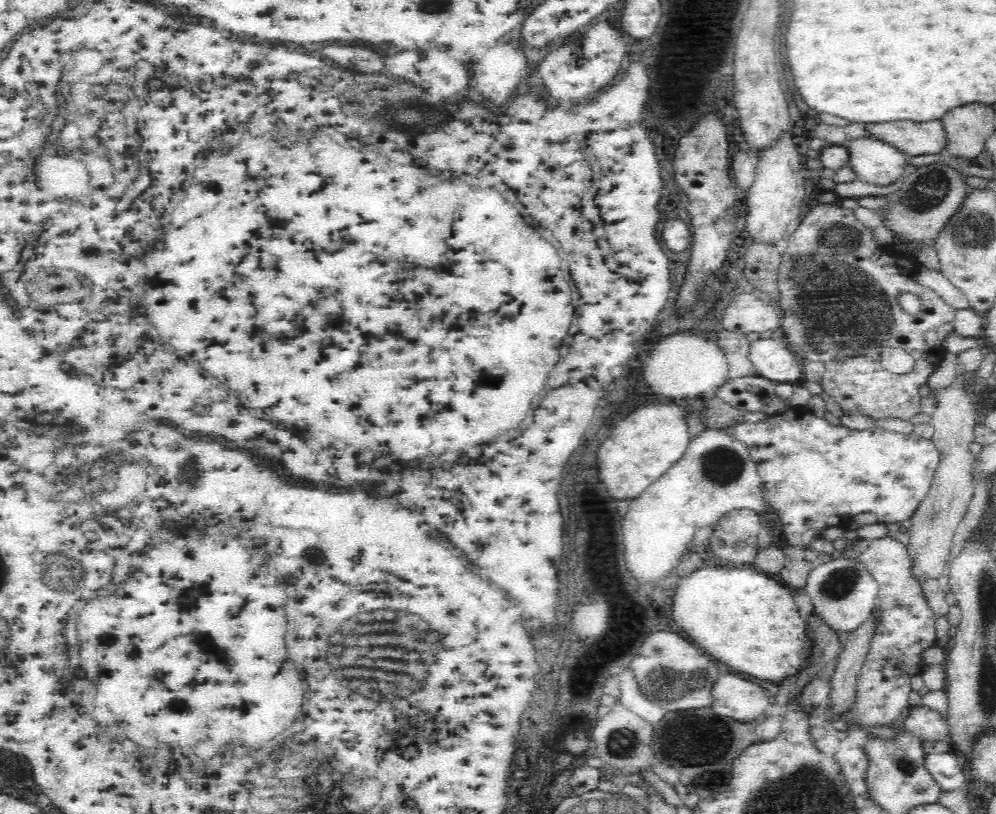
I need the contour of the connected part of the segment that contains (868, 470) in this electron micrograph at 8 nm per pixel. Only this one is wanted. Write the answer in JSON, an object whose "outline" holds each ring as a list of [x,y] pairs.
{"outline":[[[797,408],[784,415],[767,417],[755,424],[745,422],[735,427],[726,427],[726,431],[748,445],[762,479],[765,503],[770,504],[780,517],[785,544],[792,546],[808,547],[825,528],[838,527],[840,522],[864,512],[875,514],[877,521],[884,524],[911,520],[918,516],[918,508],[928,496],[939,465],[939,450],[934,442],[914,432],[900,433],[880,426],[862,431],[842,425],[832,426],[824,417]]]}

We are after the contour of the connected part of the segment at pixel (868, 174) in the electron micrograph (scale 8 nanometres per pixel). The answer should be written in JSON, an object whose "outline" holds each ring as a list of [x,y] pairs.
{"outline":[[[872,136],[848,142],[849,164],[853,177],[874,186],[888,186],[909,172],[907,157],[894,147],[884,144]]]}

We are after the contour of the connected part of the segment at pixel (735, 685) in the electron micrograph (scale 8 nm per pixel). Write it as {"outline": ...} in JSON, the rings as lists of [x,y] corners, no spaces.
{"outline":[[[724,674],[713,686],[714,712],[738,722],[752,723],[771,706],[764,688],[734,674]]]}

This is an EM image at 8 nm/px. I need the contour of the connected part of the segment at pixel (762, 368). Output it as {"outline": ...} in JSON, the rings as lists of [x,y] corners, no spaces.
{"outline":[[[779,334],[752,342],[749,357],[755,372],[767,380],[793,385],[804,381],[803,360],[795,356]]]}

